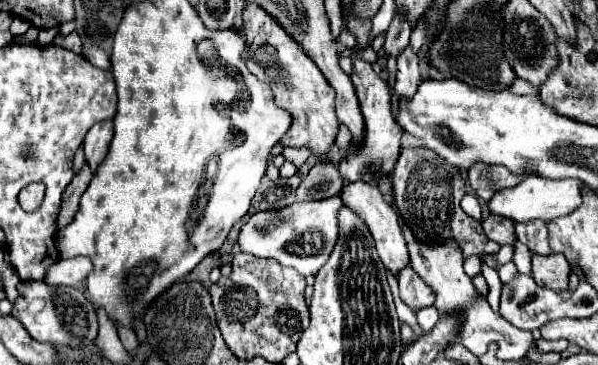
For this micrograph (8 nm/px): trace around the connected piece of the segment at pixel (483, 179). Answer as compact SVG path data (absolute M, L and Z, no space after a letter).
M476 162L468 168L468 182L472 186L472 190L484 200L488 202L488 198L492 198L492 194L496 190L502 188L510 188L516 186L520 182L520 176L512 174L508 168L500 166L500 164L484 164L484 162Z

